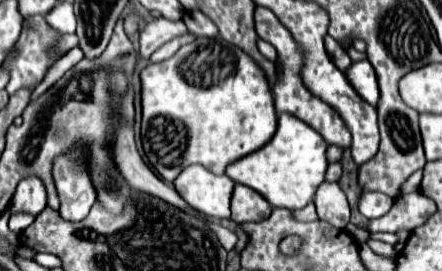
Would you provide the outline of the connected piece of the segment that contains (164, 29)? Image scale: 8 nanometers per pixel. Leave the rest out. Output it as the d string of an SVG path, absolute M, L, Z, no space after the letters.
M163 17L153 19L141 31L139 55L149 59L151 53L155 53L161 45L165 45L167 41L171 41L179 35L185 35L185 33L187 33L187 25L183 23L183 19L177 19L177 21L169 21Z

